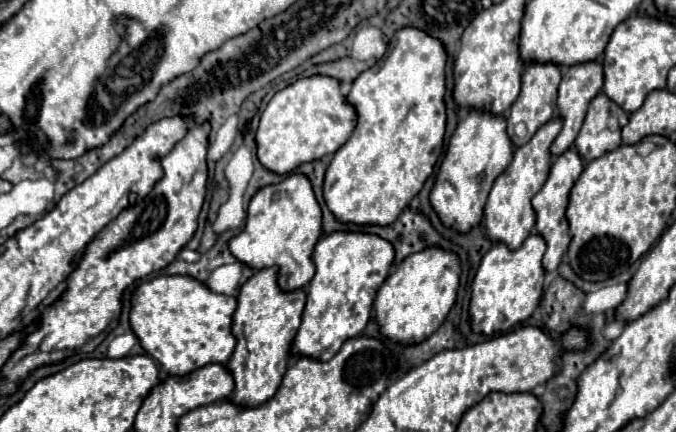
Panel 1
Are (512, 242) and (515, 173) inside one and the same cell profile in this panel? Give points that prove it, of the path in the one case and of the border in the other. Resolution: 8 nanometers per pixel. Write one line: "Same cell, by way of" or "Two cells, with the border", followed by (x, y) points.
Same cell, by way of (515, 241), (515, 225), (521, 178)

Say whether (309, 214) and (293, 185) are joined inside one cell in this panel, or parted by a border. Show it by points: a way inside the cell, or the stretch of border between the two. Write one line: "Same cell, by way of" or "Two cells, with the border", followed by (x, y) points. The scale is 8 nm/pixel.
Same cell, by way of (300, 178)

